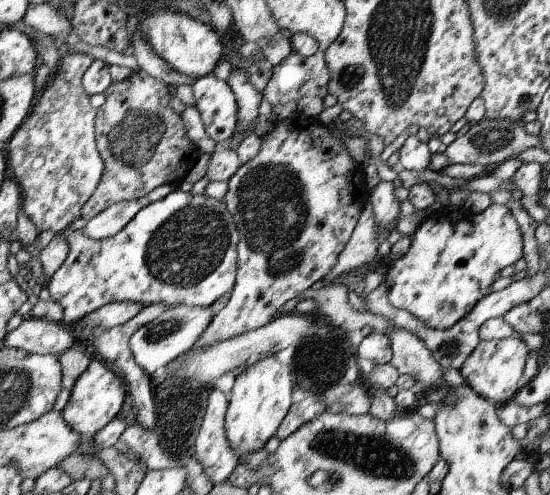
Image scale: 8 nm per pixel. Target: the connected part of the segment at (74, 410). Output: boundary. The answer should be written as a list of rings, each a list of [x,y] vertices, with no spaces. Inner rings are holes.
[[[91,358],[89,366],[83,370],[83,374],[77,376],[73,388],[71,388],[71,396],[65,404],[65,408],[61,410],[61,416],[65,420],[65,424],[75,430],[79,436],[85,438],[93,438],[101,428],[105,428],[107,424],[111,424],[115,420],[115,416],[121,412],[121,404],[123,398],[127,396],[127,386],[121,378],[117,378],[99,358]]]

